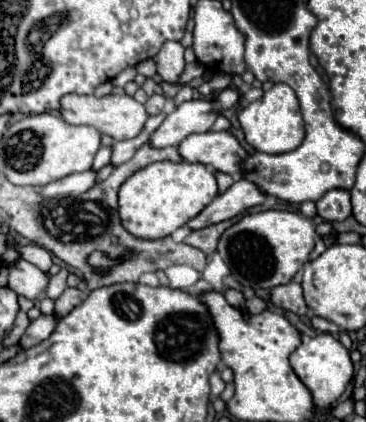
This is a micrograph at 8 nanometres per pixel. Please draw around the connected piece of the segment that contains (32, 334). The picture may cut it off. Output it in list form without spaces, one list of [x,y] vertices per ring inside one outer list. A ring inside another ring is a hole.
[[[39,316],[37,320],[33,320],[29,324],[29,328],[25,330],[25,334],[19,340],[19,350],[27,350],[33,348],[35,344],[43,342],[55,328],[55,318],[53,316]]]

